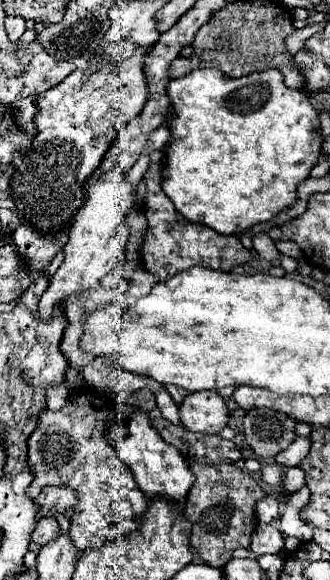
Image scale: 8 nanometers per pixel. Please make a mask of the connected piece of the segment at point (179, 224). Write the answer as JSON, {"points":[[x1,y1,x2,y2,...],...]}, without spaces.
{"points":[[153,164,145,174,147,192,145,192,143,210,147,216,149,228,145,232,143,246,141,246,141,262,149,274,157,276,159,282,163,282,181,270,189,270,191,266,229,272,235,264,243,264,251,260,251,252,239,242,237,236,223,236,213,228,207,228,205,224,187,222,175,210,173,202,163,194,161,180,163,180,163,164]]}

